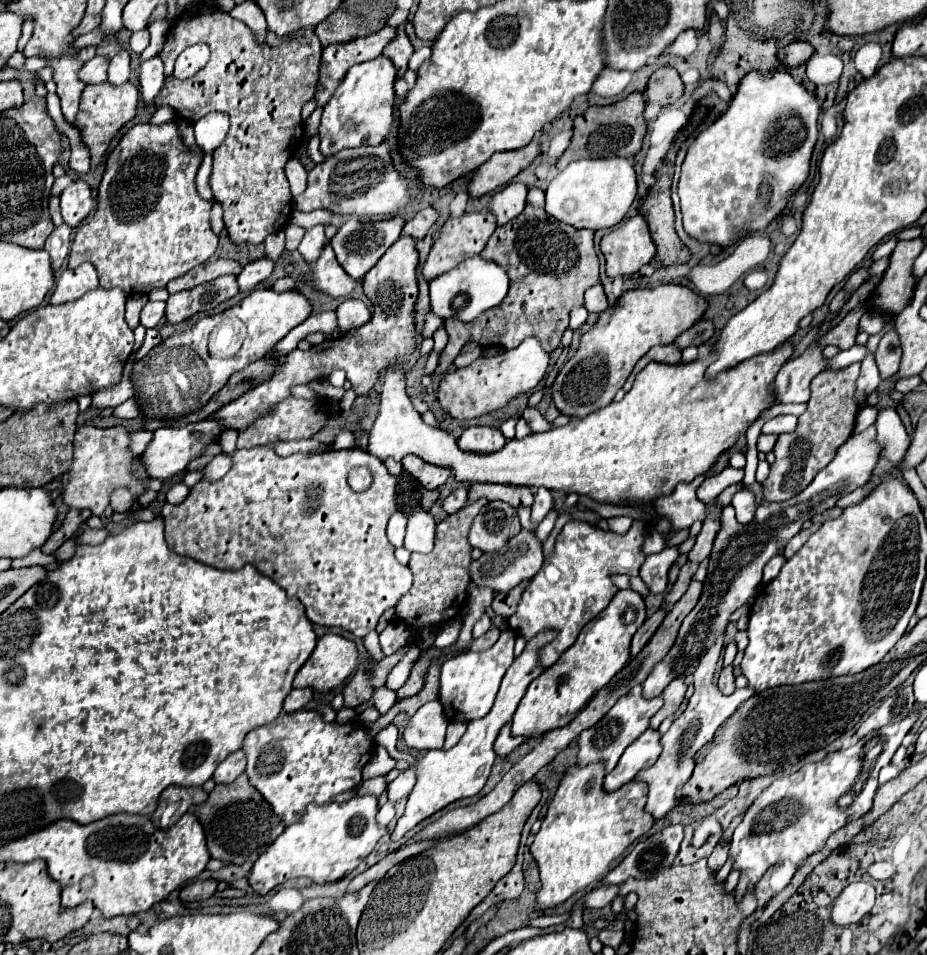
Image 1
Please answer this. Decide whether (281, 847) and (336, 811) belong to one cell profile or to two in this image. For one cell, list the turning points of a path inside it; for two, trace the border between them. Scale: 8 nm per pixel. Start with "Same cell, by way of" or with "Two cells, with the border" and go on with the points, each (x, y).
Same cell, by way of (303, 832)

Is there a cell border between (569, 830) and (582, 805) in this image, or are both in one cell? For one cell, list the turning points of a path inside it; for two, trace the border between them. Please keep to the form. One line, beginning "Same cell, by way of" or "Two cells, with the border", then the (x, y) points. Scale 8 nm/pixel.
Same cell, by way of (570, 830)

